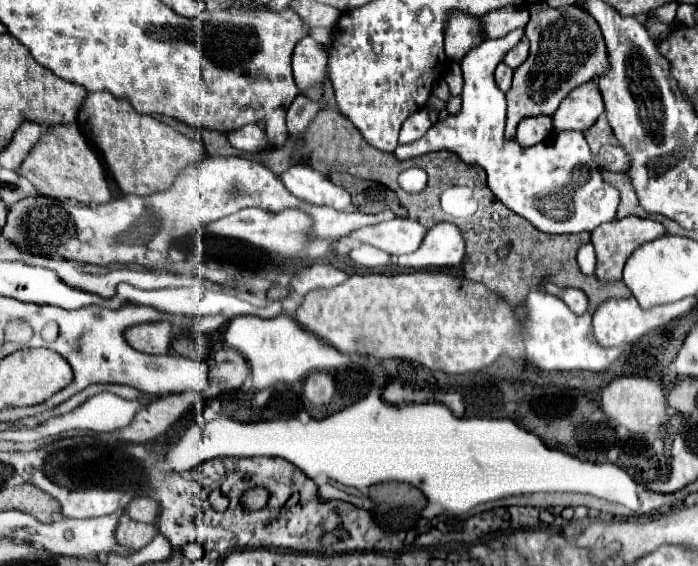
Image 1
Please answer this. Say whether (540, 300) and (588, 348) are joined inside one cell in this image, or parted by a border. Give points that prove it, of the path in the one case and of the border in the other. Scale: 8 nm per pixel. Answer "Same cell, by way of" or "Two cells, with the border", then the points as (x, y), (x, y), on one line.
Same cell, by way of (569, 321)

